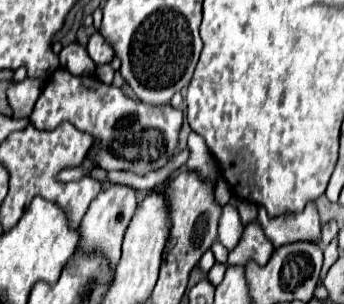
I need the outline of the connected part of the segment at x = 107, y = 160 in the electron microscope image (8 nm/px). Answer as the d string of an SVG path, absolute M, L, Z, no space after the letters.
M58 68L44 80L42 94L28 116L38 130L52 130L68 120L80 132L92 136L92 162L102 170L132 170L146 174L168 164L178 146L182 126L182 110L170 104L154 106L128 98L120 88L100 82L98 76L72 76L66 68Z

